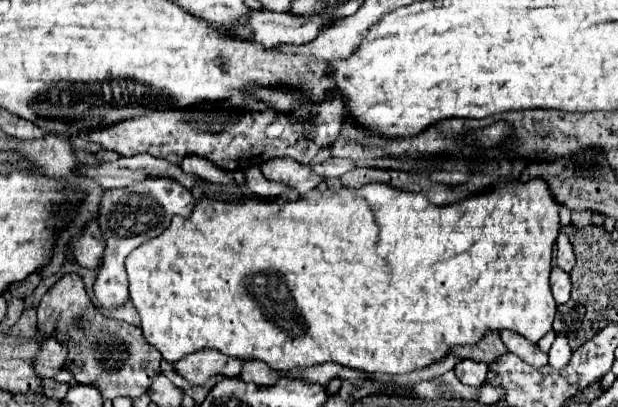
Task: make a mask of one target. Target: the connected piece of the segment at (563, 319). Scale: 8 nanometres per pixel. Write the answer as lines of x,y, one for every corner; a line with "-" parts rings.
572,299
568,303
564,303
564,305
558,305
558,313
556,313
552,331
556,335
560,335
560,333
562,335
574,333
582,325
582,321
584,321
584,311
586,309
580,303
572,301

